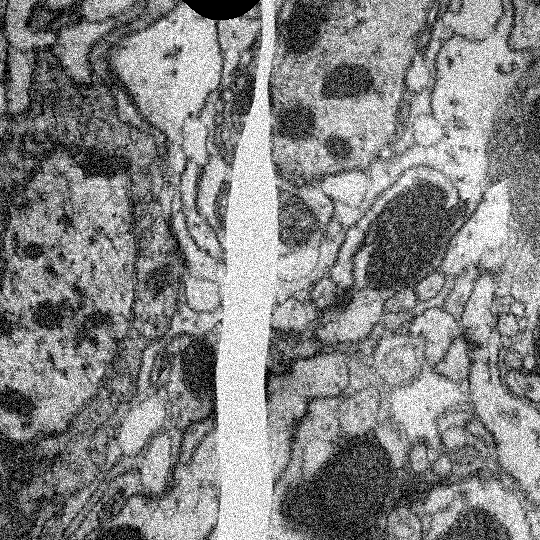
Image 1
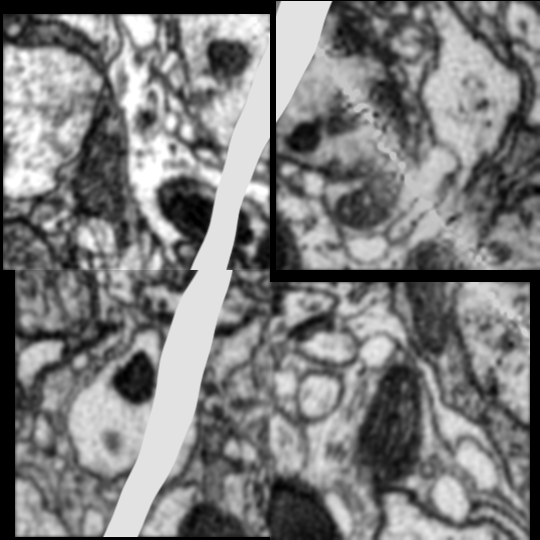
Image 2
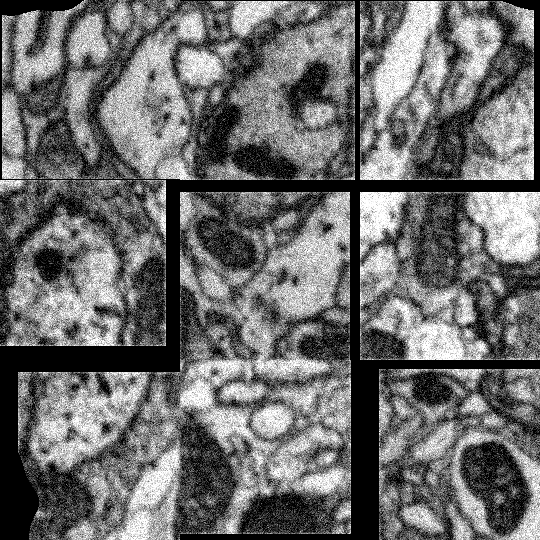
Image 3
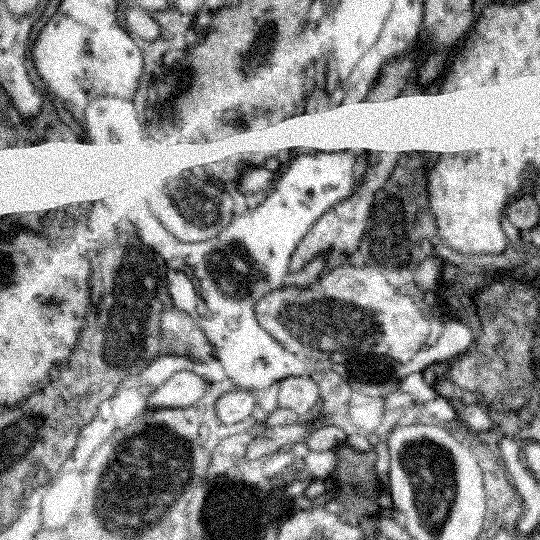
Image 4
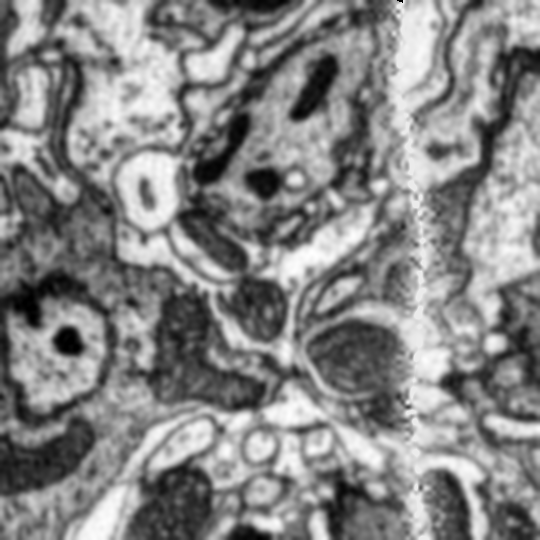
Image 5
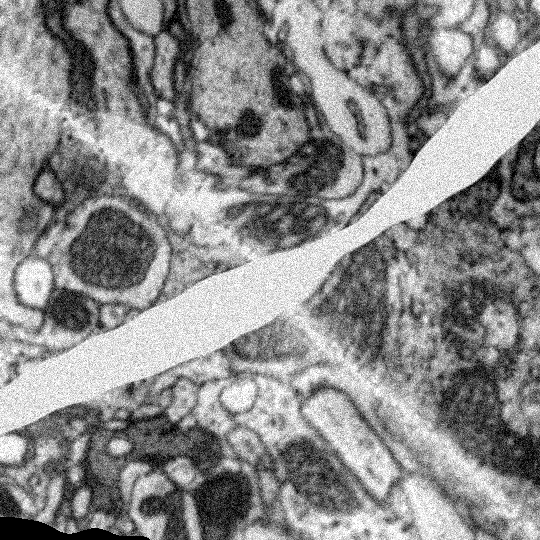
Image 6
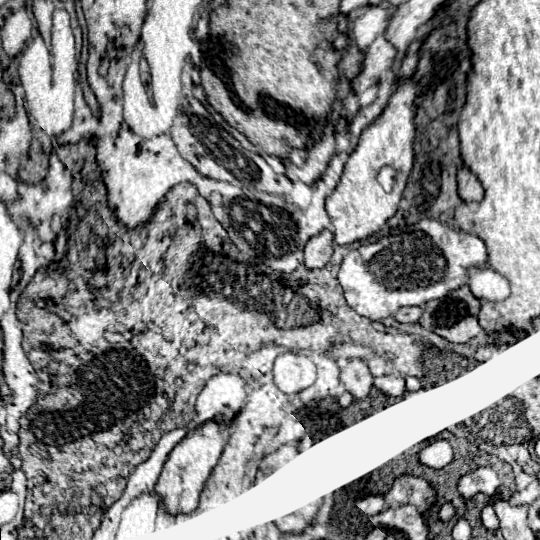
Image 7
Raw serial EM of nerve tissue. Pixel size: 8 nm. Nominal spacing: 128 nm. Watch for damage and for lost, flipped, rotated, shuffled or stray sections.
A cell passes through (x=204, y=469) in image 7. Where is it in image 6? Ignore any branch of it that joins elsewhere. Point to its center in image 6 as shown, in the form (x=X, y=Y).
(x=336, y=420)

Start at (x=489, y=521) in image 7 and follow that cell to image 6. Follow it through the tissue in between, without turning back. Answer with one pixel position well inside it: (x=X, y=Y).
(x=79, y=503)

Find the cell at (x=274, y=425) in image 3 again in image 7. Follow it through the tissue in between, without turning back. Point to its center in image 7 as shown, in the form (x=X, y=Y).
(x=293, y=373)

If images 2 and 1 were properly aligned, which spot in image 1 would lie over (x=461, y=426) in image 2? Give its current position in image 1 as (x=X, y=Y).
(x=146, y=405)

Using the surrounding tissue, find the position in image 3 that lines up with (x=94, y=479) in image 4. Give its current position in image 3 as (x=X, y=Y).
(x=166, y=525)

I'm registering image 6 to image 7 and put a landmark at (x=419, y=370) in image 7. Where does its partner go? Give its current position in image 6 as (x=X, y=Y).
(x=122, y=405)

